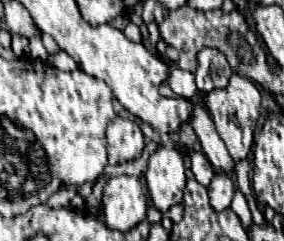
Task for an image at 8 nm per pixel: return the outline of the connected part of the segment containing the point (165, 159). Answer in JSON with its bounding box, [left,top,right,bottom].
[145,149,185,213]

